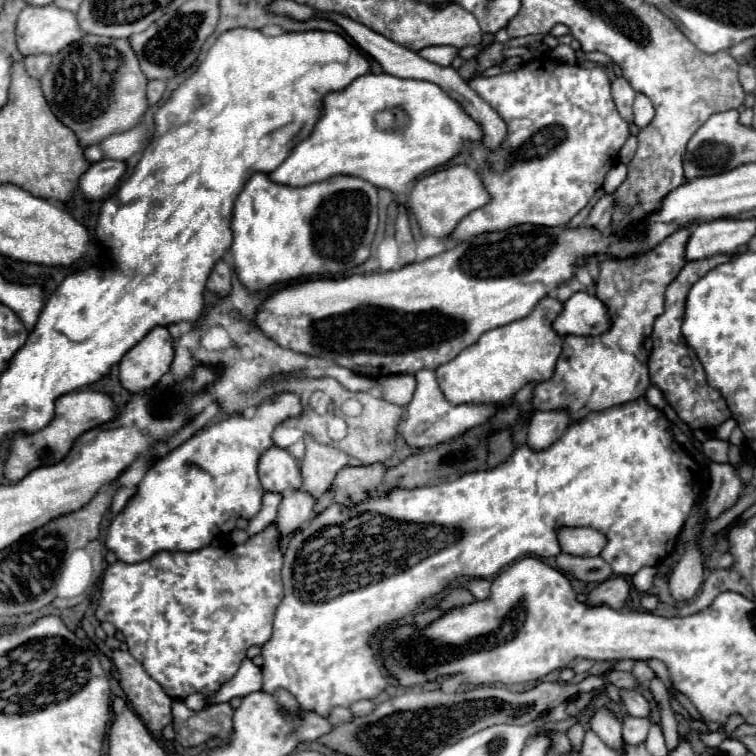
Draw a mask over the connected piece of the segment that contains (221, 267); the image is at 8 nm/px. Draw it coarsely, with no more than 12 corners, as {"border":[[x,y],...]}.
{"border":[[223,260],[213,266],[207,290],[219,296],[231,292],[231,268]]}

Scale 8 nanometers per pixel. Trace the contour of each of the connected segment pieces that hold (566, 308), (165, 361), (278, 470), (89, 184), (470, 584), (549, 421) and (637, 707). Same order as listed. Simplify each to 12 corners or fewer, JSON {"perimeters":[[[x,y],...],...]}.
{"perimeters":[[[577,292],[553,328],[563,336],[599,336],[611,328],[607,306]],[[155,326],[119,362],[129,392],[169,372],[173,338]],[[271,446],[259,460],[267,492],[301,488],[297,460]],[[99,160],[79,180],[87,200],[105,198],[125,174],[123,160]],[[467,578],[465,586],[477,600],[489,596],[491,582]],[[565,408],[535,412],[527,444],[543,450],[563,436]],[[621,690],[629,716],[651,718],[651,702],[637,690]]]}

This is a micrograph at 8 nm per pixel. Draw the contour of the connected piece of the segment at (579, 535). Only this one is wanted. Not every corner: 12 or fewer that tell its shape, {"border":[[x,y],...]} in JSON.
{"border":[[561,528],[561,550],[599,556],[607,536],[593,528]]}

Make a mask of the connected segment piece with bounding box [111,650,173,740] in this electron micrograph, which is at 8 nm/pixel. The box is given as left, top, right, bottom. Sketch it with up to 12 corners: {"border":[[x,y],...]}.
{"border":[[123,650],[111,660],[131,706],[161,740],[173,700]]}

